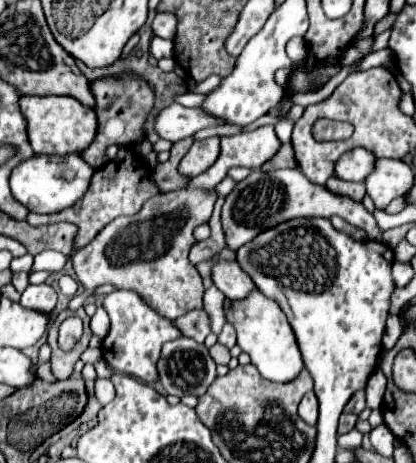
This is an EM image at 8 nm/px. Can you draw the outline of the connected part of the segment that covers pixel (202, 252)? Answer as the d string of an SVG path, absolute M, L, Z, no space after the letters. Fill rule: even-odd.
M218 198L214 205L213 213L208 221L211 227L211 237L205 241L199 241L191 247L189 251L189 261L193 265L205 261L205 259L215 259L223 249L225 249L225 239L221 225L221 209L225 198Z

